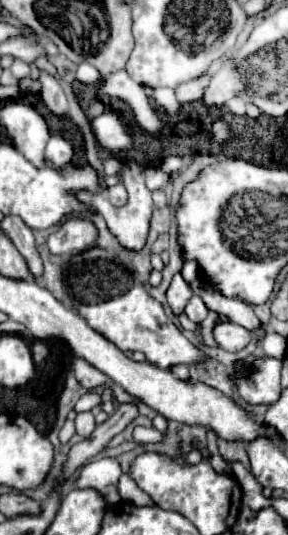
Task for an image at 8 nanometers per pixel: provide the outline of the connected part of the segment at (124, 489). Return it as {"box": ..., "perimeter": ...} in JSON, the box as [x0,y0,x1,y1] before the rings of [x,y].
{"box":[119,473,153,505],"perimeter":[[[123,473],[119,479],[119,495],[123,501],[131,501],[135,505],[151,505],[153,503],[149,499],[149,495],[145,495],[127,473]]]}

